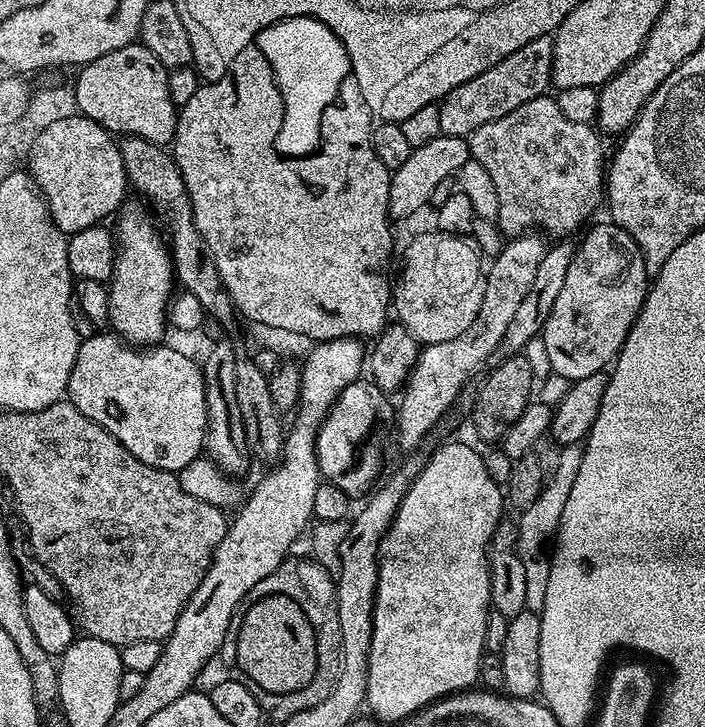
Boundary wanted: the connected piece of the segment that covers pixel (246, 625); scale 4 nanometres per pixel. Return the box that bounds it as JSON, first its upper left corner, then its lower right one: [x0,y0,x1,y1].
[234,600,312,694]

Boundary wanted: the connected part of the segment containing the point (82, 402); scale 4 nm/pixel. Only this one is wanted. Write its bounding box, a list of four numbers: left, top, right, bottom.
[66,334,206,473]

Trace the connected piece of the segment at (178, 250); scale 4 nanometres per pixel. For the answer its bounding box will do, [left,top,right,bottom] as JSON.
[118,136,240,341]

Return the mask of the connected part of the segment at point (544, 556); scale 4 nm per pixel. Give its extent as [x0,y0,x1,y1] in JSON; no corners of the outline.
[518,444,583,612]

